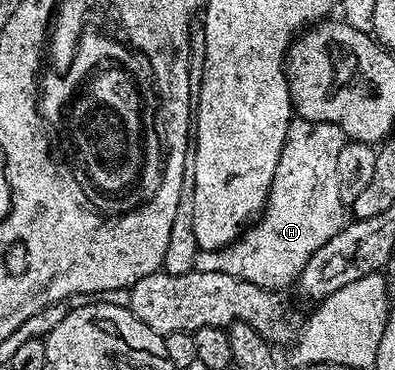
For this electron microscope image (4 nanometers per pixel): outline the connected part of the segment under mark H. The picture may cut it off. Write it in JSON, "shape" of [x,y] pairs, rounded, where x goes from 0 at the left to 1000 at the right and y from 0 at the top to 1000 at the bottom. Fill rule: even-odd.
{"shape":[[[744,319],[727,349],[727,384],[716,392],[706,446],[696,446],[696,478],[681,503],[668,570],[580,665],[554,678],[504,673],[489,705],[491,730],[575,738],[689,786],[739,773],[777,705],[863,624],[876,600],[856,478],[858,414],[876,384],[858,338]]]}

